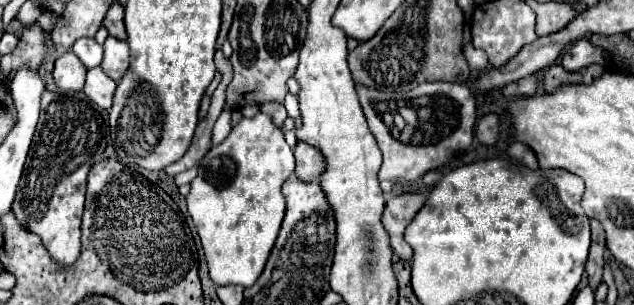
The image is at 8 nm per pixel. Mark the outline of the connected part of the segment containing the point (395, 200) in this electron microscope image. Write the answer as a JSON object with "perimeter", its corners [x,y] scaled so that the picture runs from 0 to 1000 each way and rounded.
{"perimeter":[[[629,633],[610,652],[607,698],[604,698],[604,738],[617,777],[617,810],[626,849],[648,856],[651,823],[639,797],[636,764],[639,744],[651,725],[658,692],[670,672],[670,633]]]}

